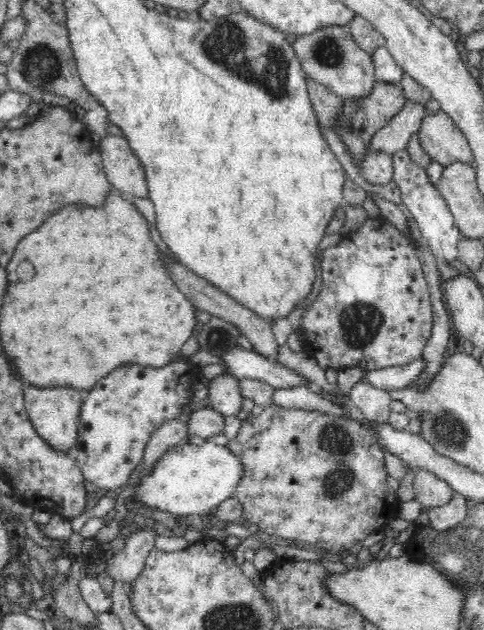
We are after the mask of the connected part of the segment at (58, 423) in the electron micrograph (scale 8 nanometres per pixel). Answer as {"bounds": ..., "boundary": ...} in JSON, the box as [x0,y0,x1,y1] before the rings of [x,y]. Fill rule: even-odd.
{"bounds":[23,384,85,454],"boundary":[[[27,384],[23,387],[23,391],[24,406],[30,422],[34,425],[36,434],[53,451],[68,454],[68,451],[76,445],[85,393],[70,387],[64,387],[64,389],[34,389],[33,385]]]}

